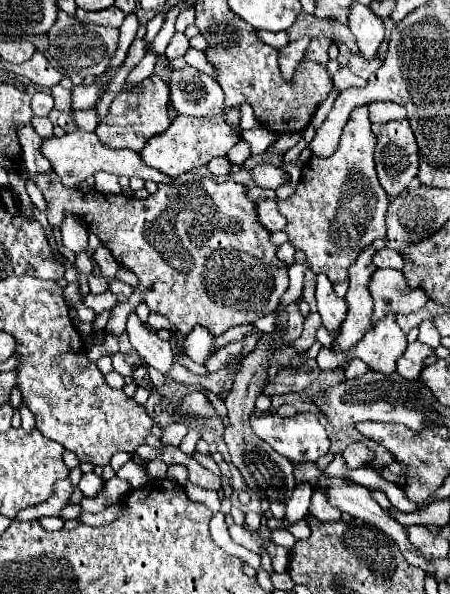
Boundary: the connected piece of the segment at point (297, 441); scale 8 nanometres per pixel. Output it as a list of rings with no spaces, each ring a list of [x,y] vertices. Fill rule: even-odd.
[[[298,412],[292,418],[282,418],[278,414],[250,416],[250,426],[258,438],[268,442],[278,454],[282,454],[290,462],[316,462],[330,448],[328,434],[326,434],[324,426],[318,422],[318,416],[312,412],[302,412],[302,414]]]

